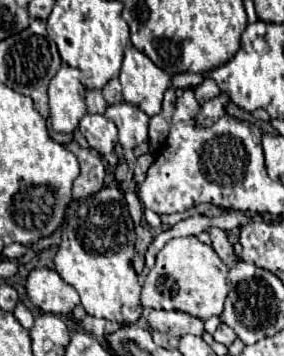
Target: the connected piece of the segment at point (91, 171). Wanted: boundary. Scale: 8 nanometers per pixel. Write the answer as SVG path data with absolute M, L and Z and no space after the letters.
M69 142L67 148L79 158L81 174L73 184L73 198L85 198L103 188L103 176L105 168L101 162L101 156L93 148L81 148L77 142Z

